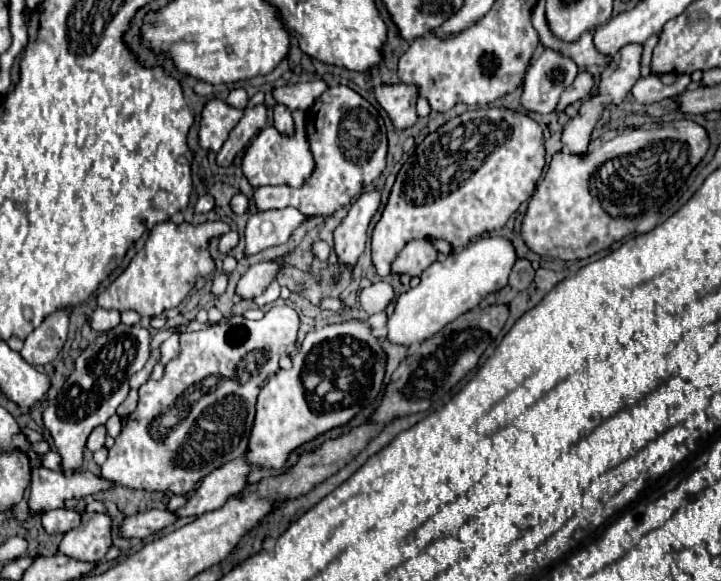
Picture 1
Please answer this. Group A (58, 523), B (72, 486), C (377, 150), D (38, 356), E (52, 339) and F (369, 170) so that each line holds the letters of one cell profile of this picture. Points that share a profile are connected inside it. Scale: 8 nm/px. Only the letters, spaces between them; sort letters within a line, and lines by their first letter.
A
B
C F
D E

